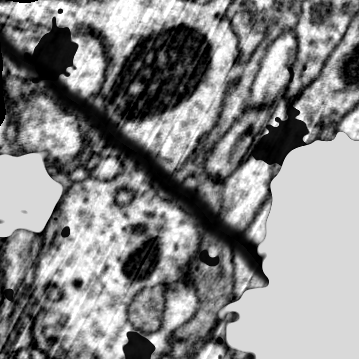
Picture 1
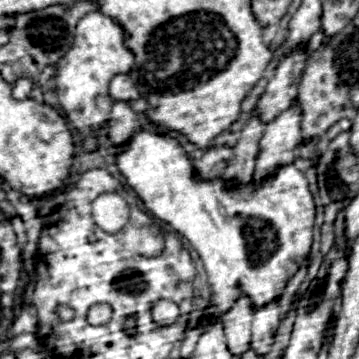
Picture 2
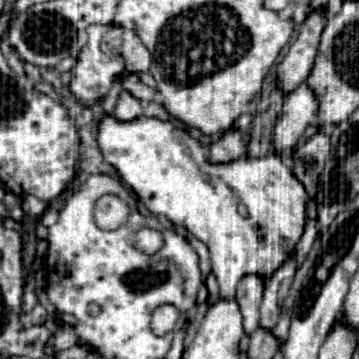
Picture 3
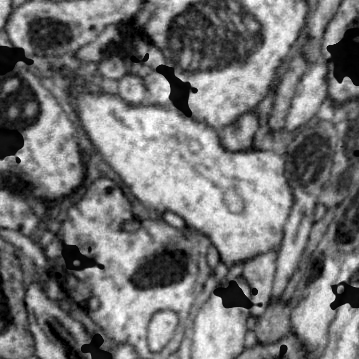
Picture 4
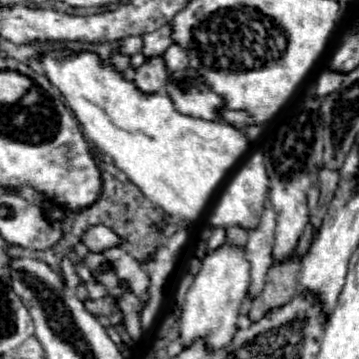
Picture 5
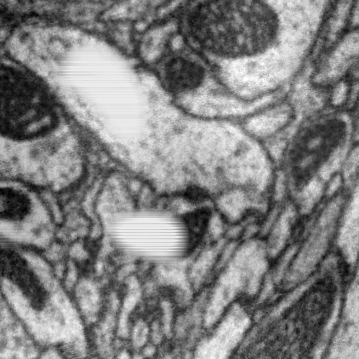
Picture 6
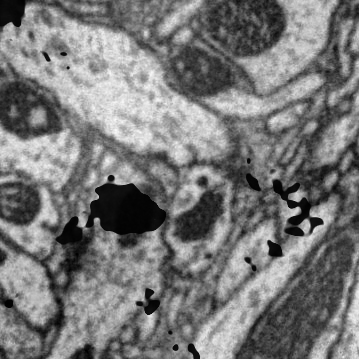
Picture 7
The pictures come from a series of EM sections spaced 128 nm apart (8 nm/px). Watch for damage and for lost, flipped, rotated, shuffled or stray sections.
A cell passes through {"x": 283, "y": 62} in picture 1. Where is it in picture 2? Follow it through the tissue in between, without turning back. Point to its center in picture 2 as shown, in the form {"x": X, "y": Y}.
{"x": 305, "y": 23}

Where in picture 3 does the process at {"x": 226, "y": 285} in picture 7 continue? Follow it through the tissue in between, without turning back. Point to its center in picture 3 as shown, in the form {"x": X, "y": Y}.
{"x": 215, "y": 354}

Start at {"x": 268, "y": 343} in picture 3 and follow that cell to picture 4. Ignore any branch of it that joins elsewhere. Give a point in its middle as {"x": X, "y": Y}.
{"x": 275, "y": 325}

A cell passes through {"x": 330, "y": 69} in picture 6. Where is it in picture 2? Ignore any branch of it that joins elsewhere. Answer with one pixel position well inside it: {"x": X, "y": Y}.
{"x": 278, "y": 147}

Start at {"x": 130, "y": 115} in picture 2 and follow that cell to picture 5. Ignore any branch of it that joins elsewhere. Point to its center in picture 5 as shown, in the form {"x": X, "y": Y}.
{"x": 152, "y": 77}

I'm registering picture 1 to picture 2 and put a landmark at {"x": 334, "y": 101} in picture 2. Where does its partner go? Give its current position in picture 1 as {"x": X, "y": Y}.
{"x": 322, "y": 113}

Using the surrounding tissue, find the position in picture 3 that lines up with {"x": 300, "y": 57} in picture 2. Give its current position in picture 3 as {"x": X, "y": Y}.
{"x": 300, "y": 57}

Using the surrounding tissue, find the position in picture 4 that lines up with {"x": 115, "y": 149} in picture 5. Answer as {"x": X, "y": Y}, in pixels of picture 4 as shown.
{"x": 105, "y": 142}

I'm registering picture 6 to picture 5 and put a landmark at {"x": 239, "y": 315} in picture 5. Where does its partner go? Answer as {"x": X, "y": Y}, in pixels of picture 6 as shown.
{"x": 248, "y": 321}

